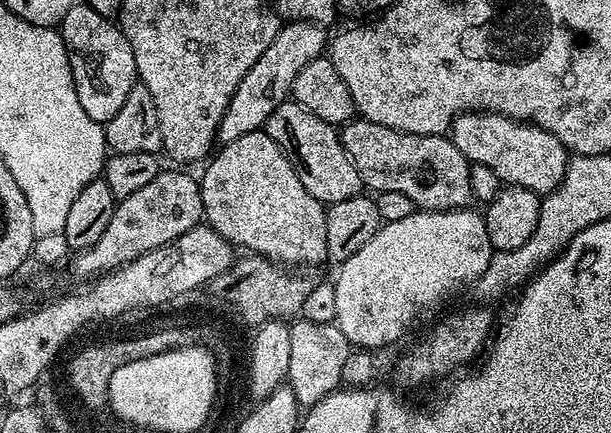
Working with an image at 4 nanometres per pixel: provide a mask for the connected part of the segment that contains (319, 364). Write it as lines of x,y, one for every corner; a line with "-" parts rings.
296,320
289,325
290,368
286,384
294,392
297,403
307,408
318,404
326,395
341,389
342,368
350,351
346,336
331,322
314,324

